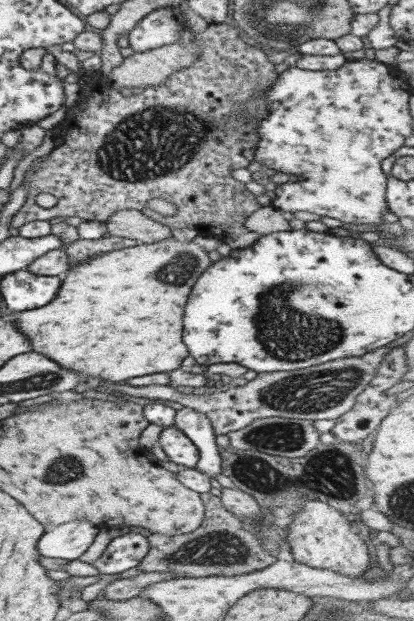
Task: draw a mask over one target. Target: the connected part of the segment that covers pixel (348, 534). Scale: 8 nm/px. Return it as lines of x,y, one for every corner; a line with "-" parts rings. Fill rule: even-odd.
316,500
303,503
301,508
302,511
293,515
293,521
287,527
287,546
295,555
295,562
352,578
362,578
366,570
370,569
369,546
365,537
360,537
350,529
351,517
340,513
335,504
332,508

